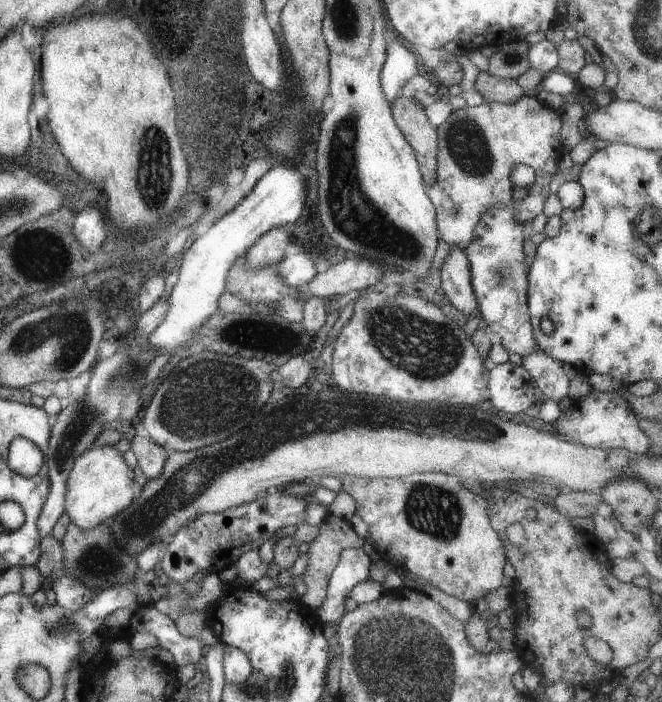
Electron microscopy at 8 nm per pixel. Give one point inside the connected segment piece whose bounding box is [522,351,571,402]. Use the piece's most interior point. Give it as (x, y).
(547, 373)

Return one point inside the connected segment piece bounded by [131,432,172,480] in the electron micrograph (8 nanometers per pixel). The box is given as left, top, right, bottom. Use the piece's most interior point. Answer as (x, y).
(152, 459)

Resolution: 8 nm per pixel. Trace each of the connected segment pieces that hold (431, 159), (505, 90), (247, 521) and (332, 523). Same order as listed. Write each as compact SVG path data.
M400 96L393 105L394 121L416 154L423 182L426 186L434 184L439 152L437 130L429 124L423 106L414 99Z
M482 72L476 78L475 86L477 92L490 103L495 101L498 103L516 103L522 99L526 92L517 84L516 80L499 80L493 78L487 72Z
M267 495L250 503L218 513L205 513L181 527L167 544L162 554L162 570L171 582L185 584L196 579L200 572L217 572L234 565L246 552L259 550L276 535L278 529L303 524L306 501L288 496Z
M328 514L325 522L320 524L320 534L310 543L308 550L308 567L304 572L302 579L306 585L306 594L300 598L301 603L316 611L326 599L329 581L334 571L335 565L339 562L342 550L364 547L366 538L360 537L346 519L336 518L332 514Z

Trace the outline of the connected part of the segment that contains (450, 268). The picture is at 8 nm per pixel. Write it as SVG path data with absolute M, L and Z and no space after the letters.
M452 247L450 255L444 260L442 269L438 271L436 283L446 295L446 303L469 315L481 317L474 288L472 287L471 271L466 254L457 247Z

